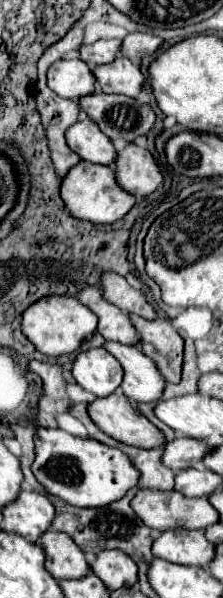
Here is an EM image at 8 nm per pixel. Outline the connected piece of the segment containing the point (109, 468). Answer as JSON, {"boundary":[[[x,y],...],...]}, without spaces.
{"boundary":[[[35,427],[35,459],[31,471],[35,479],[55,497],[75,507],[103,507],[121,499],[131,489],[139,473],[129,457],[89,437],[75,437],[61,429]]]}

